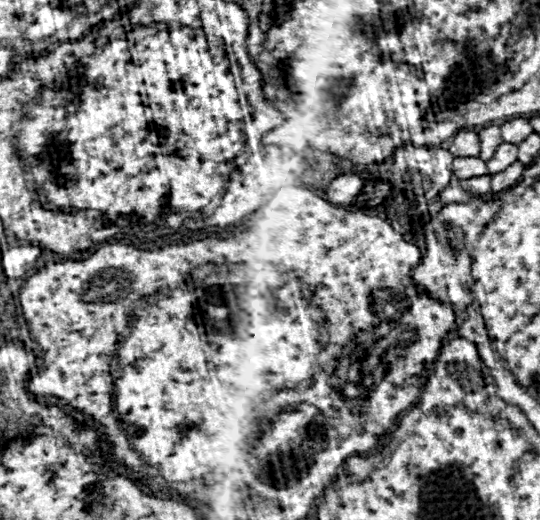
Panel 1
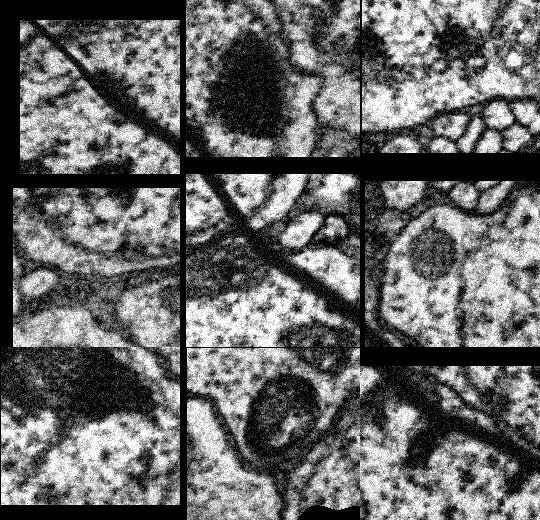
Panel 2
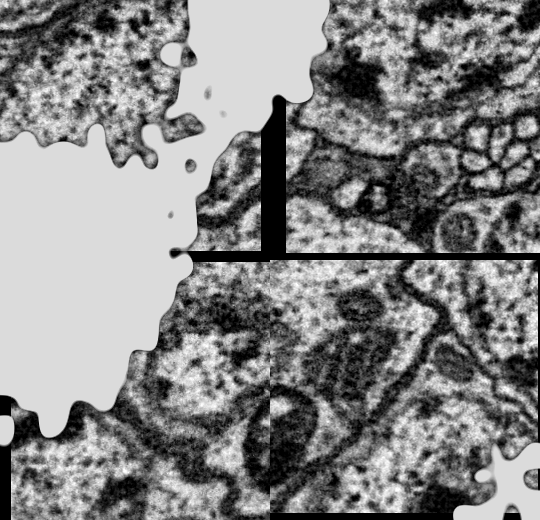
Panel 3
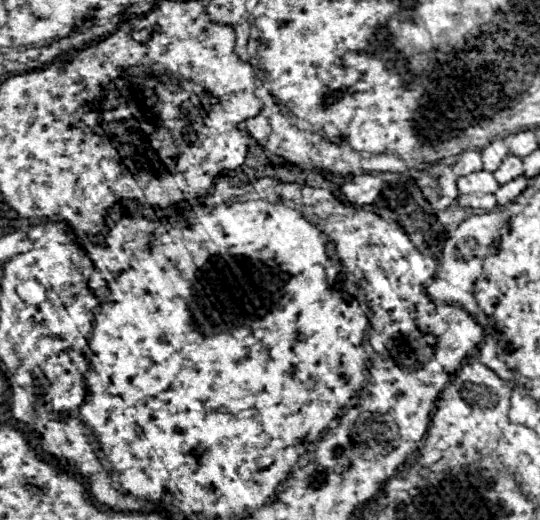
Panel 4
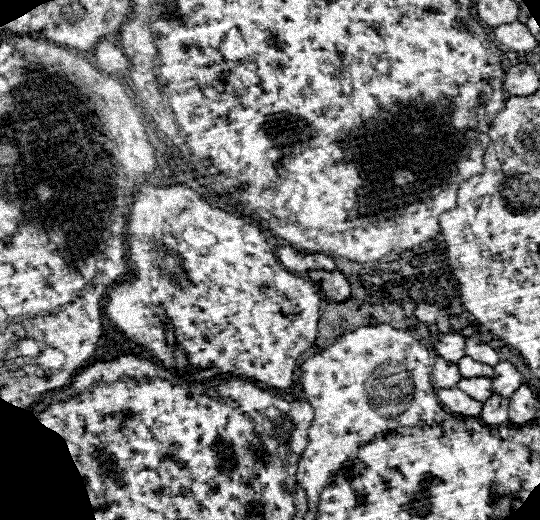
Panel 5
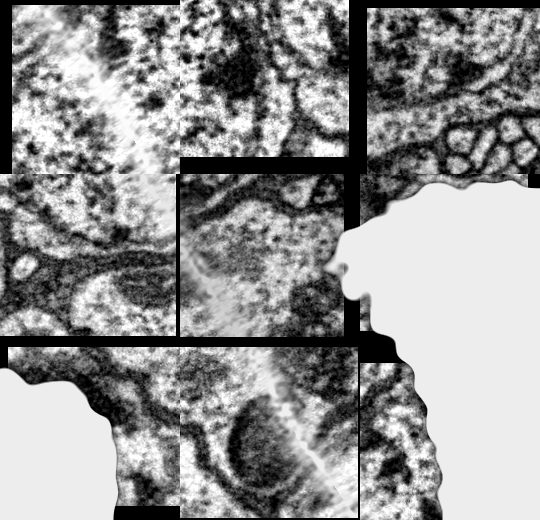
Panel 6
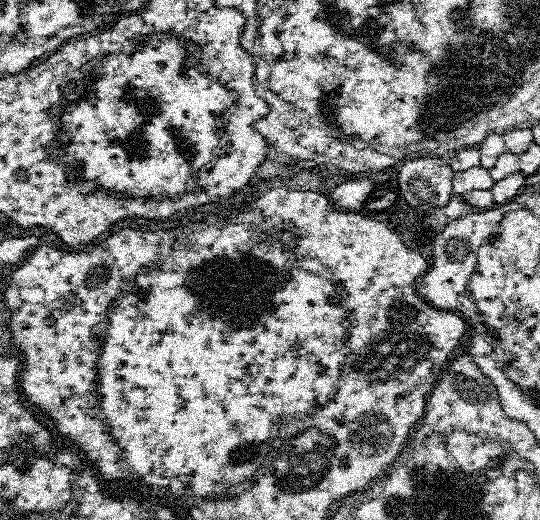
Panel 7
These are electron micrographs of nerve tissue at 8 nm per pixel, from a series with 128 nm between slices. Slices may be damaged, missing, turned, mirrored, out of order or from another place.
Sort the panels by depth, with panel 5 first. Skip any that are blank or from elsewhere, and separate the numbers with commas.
5, 2, 6, 3, 1, 7, 4

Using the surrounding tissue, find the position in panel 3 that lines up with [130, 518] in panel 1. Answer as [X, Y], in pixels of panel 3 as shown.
[143, 511]

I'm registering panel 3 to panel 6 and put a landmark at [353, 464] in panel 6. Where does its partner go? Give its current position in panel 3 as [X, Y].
[360, 466]

